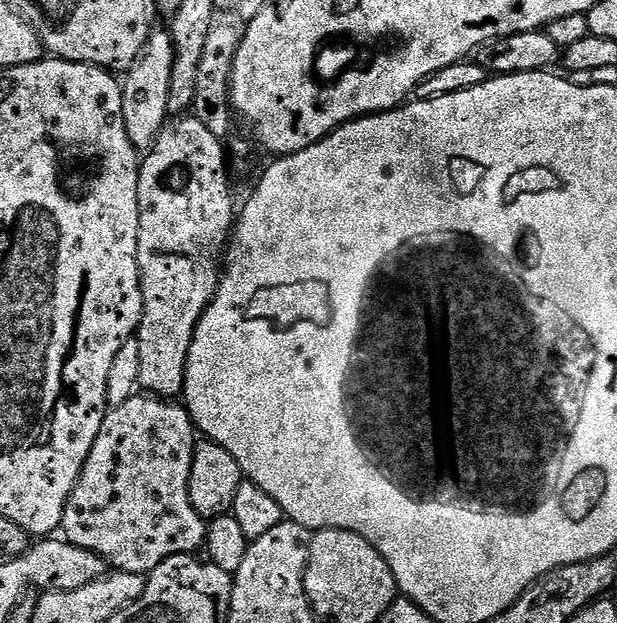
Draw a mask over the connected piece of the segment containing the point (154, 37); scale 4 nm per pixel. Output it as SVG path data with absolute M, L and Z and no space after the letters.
M152 32L139 64L126 74L122 82L125 131L129 135L129 143L140 154L146 155L153 148L164 125L168 124L169 79L174 58L175 42L171 40L170 32Z

